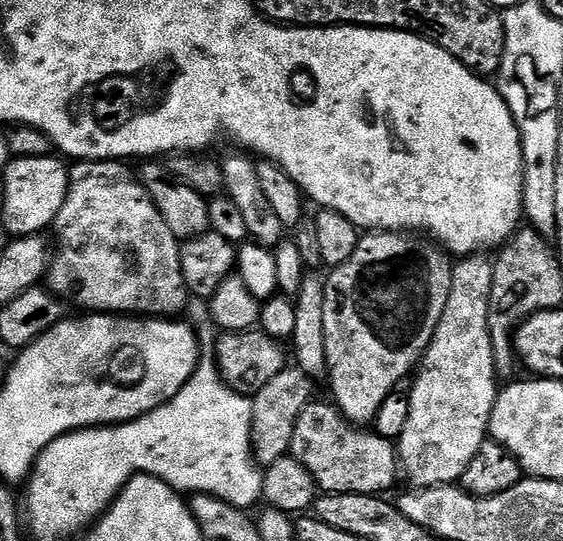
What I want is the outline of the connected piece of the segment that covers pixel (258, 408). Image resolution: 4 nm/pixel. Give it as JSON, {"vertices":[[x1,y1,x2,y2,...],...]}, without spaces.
{"vertices":[[296,366,284,367,281,373,277,373,277,377,273,377,273,381,258,388,253,397,253,447,256,454,269,465,292,450,301,409,305,409,305,405,312,402,314,396,311,395,315,391,315,383,311,380,312,372,302,366]]}

